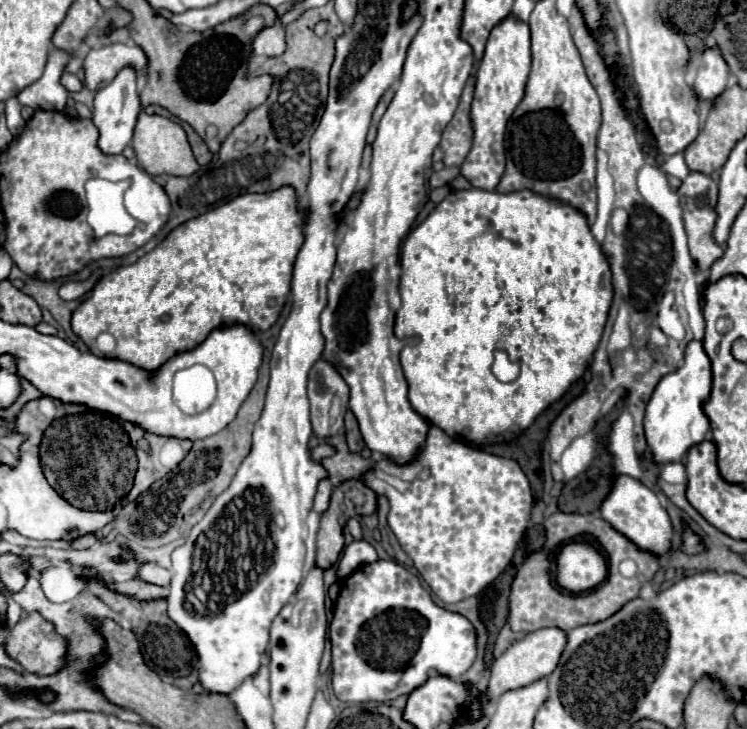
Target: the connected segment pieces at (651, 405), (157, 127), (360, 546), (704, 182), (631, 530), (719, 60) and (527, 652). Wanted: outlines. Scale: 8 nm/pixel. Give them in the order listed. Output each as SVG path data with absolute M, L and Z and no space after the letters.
M693 339L685 349L683 365L659 381L647 403L645 437L657 463L683 461L685 453L709 435L709 417L705 415L703 405L711 395L711 387L713 387L713 373L709 355L705 353L703 341Z
M141 111L137 125L134 129L132 147L135 147L135 155L141 169L145 169L149 175L173 175L173 177L189 177L201 170L201 166L195 163L191 145L187 141L187 135L183 127L177 123L159 117L159 115L147 115Z
M353 541L347 545L341 553L341 561L337 563L337 573L341 577L347 577L351 571L355 571L359 565L367 565L377 561L377 551L367 543L367 541Z
M689 173L689 177L677 189L677 195L679 195L679 205L683 207L683 223L685 223L685 231L687 231L687 237L689 237L689 253L691 253L695 271L705 273L723 255L723 249L711 237L715 217L717 217L717 213L715 213L717 183L709 175Z
M617 475L617 485L613 485L613 493L605 497L605 505L601 505L599 511L607 523L611 523L619 533L629 537L641 549L653 551L659 557L669 553L671 537L673 537L669 515L665 507L661 505L659 497L649 487L645 487L641 481L627 477L627 475Z
M717 47L707 49L703 53L701 65L697 69L697 77L693 83L693 91L697 99L705 103L713 103L729 85L729 69Z
M555 627L527 633L523 639L515 641L491 665L491 679L489 679L489 685L487 685L487 691L485 691L485 701L491 705L491 703L497 701L497 697L501 697L501 693L507 693L509 689L521 689L521 687L531 685L533 681L537 681L541 677L549 677L549 673L559 663L559 657L565 649L565 643L567 643L565 633L561 629L555 629Z

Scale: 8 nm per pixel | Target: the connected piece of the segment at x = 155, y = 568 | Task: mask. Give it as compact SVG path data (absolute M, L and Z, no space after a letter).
M147 563L141 567L139 571L139 579L147 581L147 583L153 583L153 585L161 585L161 587L167 587L169 581L171 581L171 571L159 567L159 565L153 565L153 563Z

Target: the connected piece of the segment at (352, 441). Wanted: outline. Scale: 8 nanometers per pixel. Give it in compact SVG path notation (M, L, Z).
M347 411L347 419L345 419L345 429L347 429L347 445L349 445L349 451L351 453L359 453L363 449L363 437L359 433L359 427L357 427L357 421L355 421L355 415L351 411Z

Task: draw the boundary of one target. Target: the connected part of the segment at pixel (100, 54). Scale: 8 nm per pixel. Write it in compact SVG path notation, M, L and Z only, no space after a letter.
M111 43L103 45L99 49L89 49L83 59L83 71L85 71L85 87L91 91L97 91L101 83L113 81L119 69L123 67L135 67L137 71L147 65L147 57L141 47L131 47L127 43Z

